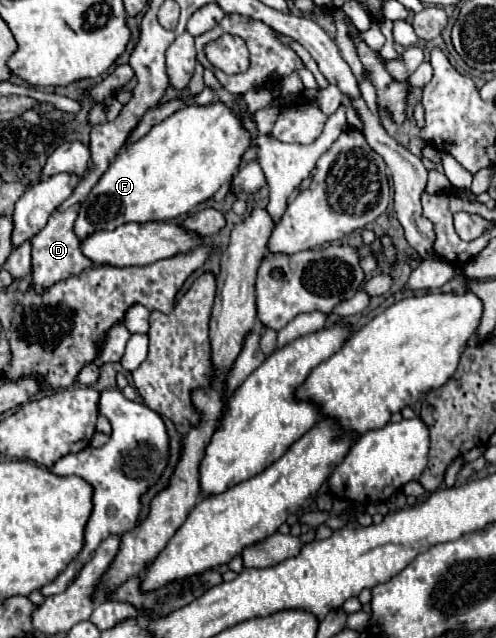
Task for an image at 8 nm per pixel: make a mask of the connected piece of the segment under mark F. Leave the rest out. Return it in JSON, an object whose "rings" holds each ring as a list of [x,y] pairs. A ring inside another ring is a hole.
{"rings":[[[213,100],[207,106],[193,104],[177,110],[161,124],[155,124],[141,140],[125,146],[115,156],[115,160],[109,164],[109,168],[103,172],[103,176],[83,202],[79,218],[75,222],[75,234],[79,236],[79,240],[85,240],[95,230],[113,230],[127,222],[163,222],[187,214],[197,204],[209,200],[239,172],[241,158],[249,146],[249,132],[241,128],[241,114],[237,114],[221,100]]]}

